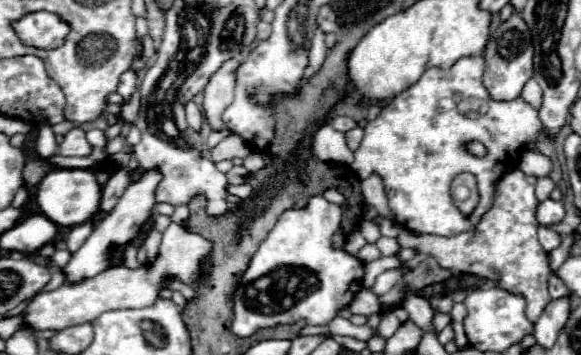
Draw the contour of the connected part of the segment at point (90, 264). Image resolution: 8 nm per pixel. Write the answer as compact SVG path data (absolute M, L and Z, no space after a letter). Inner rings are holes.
M136 159L130 161L128 165L128 175L130 175L130 185L126 187L126 191L122 193L122 197L118 199L116 207L106 215L106 219L92 231L92 235L86 239L86 243L72 255L70 263L64 267L64 273L66 273L66 283L76 283L80 279L86 279L86 277L94 277L98 275L100 271L108 269L110 267L110 259L112 259L112 253L114 253L114 247L122 247L126 243L130 243L132 239L138 237L140 233L140 227L146 223L146 219L150 217L152 209L156 207L156 187L158 183L162 181L162 173L158 167L154 169L142 169ZM140 169L140 177L134 179L134 171Z

